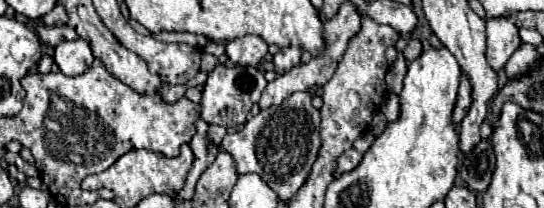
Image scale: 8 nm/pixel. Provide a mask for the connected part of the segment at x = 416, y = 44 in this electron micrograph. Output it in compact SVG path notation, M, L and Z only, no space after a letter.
M410 40L408 42L408 46L406 46L406 50L404 50L404 58L408 60L408 62L412 62L412 60L416 60L418 56L422 54L422 44L420 44L420 40Z

